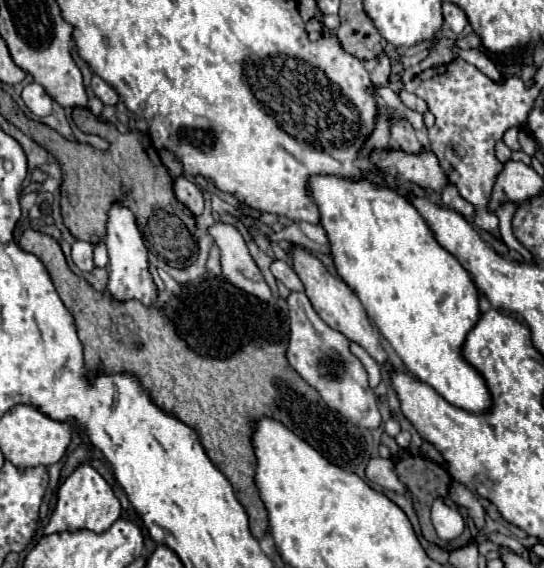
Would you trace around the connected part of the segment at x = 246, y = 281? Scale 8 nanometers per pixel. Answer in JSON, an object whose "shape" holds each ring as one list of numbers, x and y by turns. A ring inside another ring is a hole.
{"shape":[[217,223,211,227,211,235,221,249,221,273,225,281,249,295,255,295,261,301,269,301,269,285,265,283,257,263,253,261,241,233,231,225]]}

